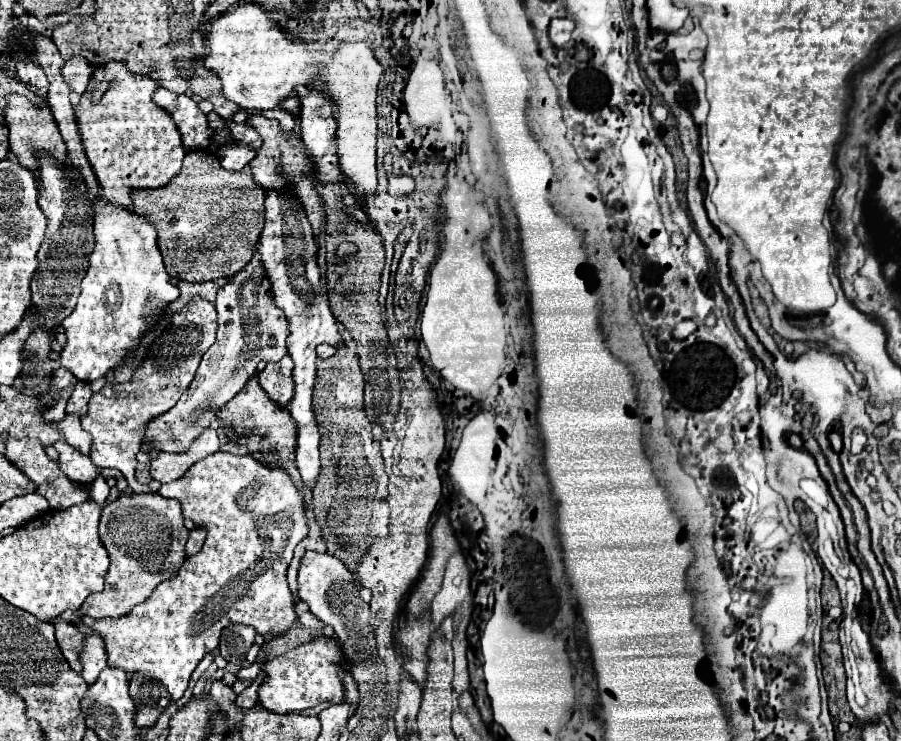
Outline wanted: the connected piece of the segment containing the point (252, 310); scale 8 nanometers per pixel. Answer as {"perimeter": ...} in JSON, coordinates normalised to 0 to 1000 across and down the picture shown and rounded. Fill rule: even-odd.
{"perimeter":[[[265,366],[254,377],[250,387],[241,395],[241,422],[243,422],[243,447],[241,460],[225,479],[219,506],[210,525],[203,530],[199,544],[172,563],[163,576],[159,595],[168,601],[170,611],[205,611],[210,601],[241,565],[241,555],[252,547],[272,517],[285,503],[287,487],[312,487],[319,476],[319,452],[321,436],[316,422],[303,412],[301,387],[294,379],[294,368],[290,366]]]}

